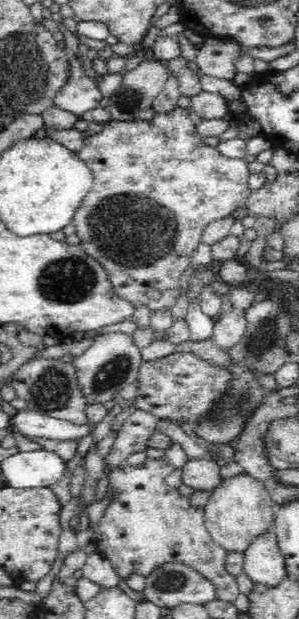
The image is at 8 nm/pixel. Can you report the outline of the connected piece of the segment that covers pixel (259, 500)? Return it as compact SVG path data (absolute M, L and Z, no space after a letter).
M239 474L225 478L212 491L204 509L204 522L211 537L227 552L244 552L259 534L265 533L274 521L276 506L267 488L255 476Z

